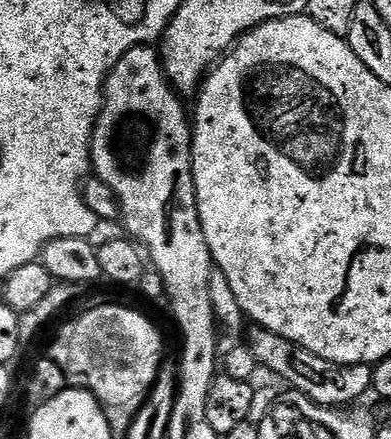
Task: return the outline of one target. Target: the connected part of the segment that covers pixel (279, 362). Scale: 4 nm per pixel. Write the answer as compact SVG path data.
M255 325L245 335L246 346L250 347L253 357L259 362L260 368L272 371L279 379L288 383L288 388L294 389L298 394L312 399L322 407L336 409L355 405L366 391L372 390L371 373L372 364L358 363L352 367L340 367L338 363L325 361L325 357L317 357L317 353L309 353L304 347L297 347L293 341L273 333L269 329Z

